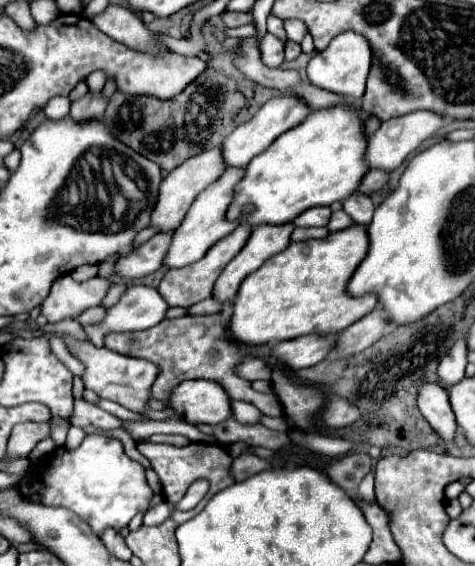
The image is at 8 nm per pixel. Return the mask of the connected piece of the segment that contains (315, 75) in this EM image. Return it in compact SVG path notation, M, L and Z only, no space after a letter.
M345 31L345 33L337 35L325 51L315 53L311 57L311 61L307 65L307 77L315 87L339 93L343 97L361 99L361 95L365 91L365 79L369 73L369 65L371 65L369 43L361 35L357 35L353 31Z

